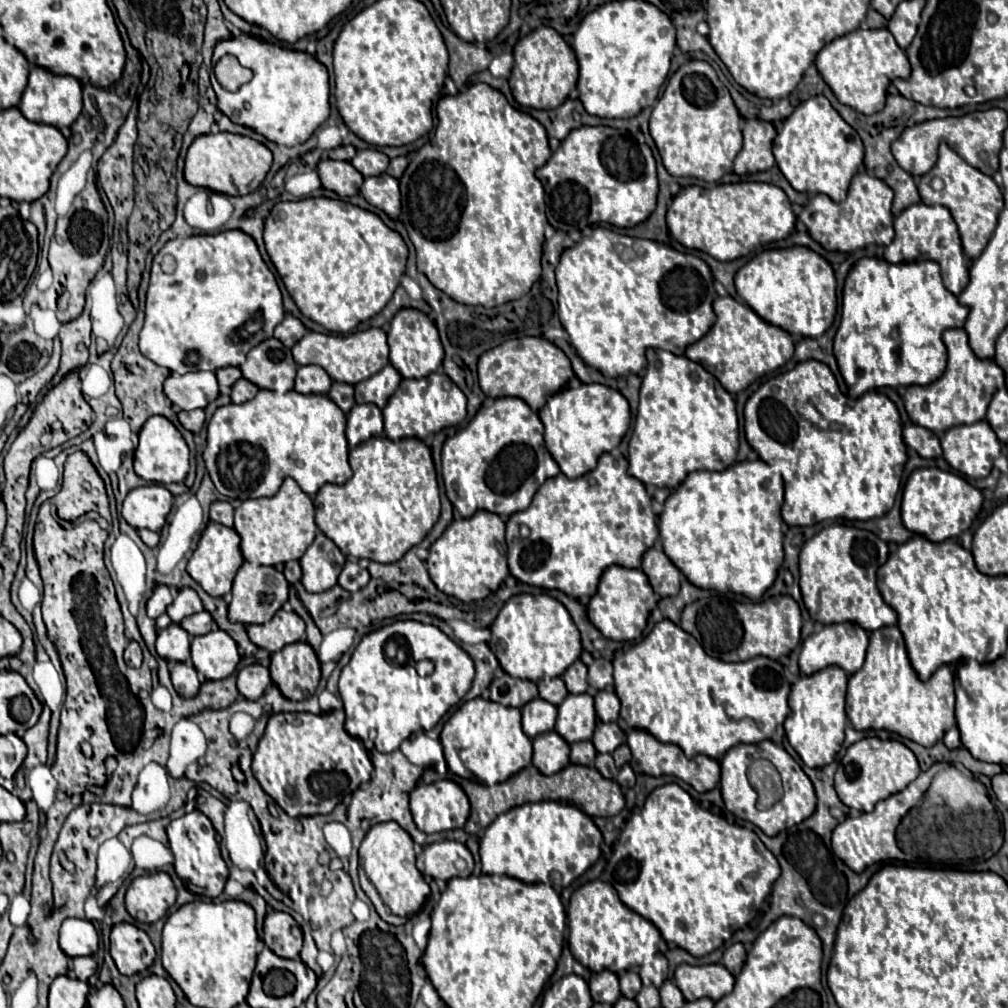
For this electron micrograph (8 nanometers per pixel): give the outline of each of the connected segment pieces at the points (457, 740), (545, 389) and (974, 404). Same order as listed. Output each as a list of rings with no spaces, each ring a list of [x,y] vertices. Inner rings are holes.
[[[483,698],[465,702],[445,722],[441,730],[441,746],[453,774],[485,786],[505,782],[505,778],[531,764],[531,740],[521,728],[521,712],[517,708],[507,708]]]
[[[513,338],[485,352],[479,358],[479,386],[485,392],[485,396],[515,396],[525,400],[533,412],[539,412],[545,406],[547,398],[565,388],[573,376],[575,374],[569,358],[563,354],[561,348],[557,348],[553,342],[545,338]]]
[[[955,328],[955,330],[947,330],[943,334],[943,340],[945,340],[945,346],[947,346],[947,370],[945,374],[935,380],[933,384],[929,386],[909,386],[907,392],[905,392],[905,410],[911,418],[913,424],[917,426],[925,426],[927,430],[933,430],[935,434],[939,432],[945,432],[953,426],[959,426],[959,424],[973,424],[973,422],[979,422],[985,418],[987,414],[987,406],[991,402],[991,396],[999,390],[999,388],[1005,388],[1005,374],[1003,370],[993,362],[993,360],[979,360],[973,350],[969,348],[969,342],[967,342],[967,334],[963,328]]]

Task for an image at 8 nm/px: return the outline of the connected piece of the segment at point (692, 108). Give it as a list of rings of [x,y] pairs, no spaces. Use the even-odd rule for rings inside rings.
[[[691,60],[683,64],[667,82],[663,96],[653,108],[653,114],[649,118],[649,132],[657,144],[659,156],[663,166],[671,176],[689,176],[697,178],[703,182],[717,182],[721,180],[727,172],[733,170],[733,160],[737,152],[741,150],[743,138],[741,138],[741,116],[727,92],[723,90],[721,80],[717,78],[715,70],[707,62]]]

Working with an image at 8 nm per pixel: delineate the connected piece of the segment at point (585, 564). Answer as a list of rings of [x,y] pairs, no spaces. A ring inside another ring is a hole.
[[[603,454],[599,458],[599,466],[585,476],[571,480],[565,474],[559,474],[541,484],[531,506],[523,512],[515,512],[507,520],[509,572],[529,586],[543,590],[561,590],[571,598],[587,604],[589,598],[597,592],[597,584],[605,568],[641,568],[641,554],[645,554],[645,550],[655,544],[659,530],[657,516],[651,510],[651,496],[647,494],[645,486],[637,482],[637,478],[629,476],[627,466],[629,464],[623,456]],[[523,526],[529,530],[527,536],[521,534]]]

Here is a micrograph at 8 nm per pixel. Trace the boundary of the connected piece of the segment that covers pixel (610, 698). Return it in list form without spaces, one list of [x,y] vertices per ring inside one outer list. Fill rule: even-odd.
[[[595,690],[593,692],[597,718],[601,722],[617,722],[619,718],[619,698],[613,690]]]

